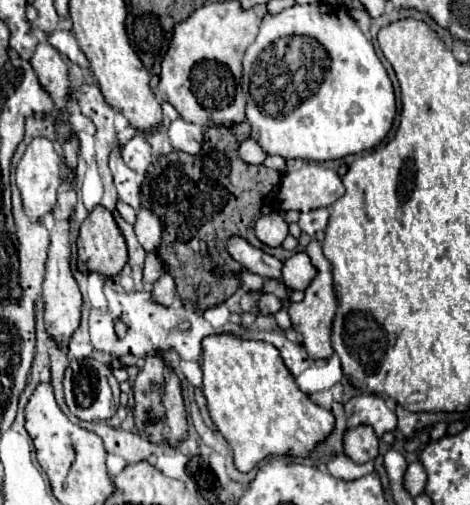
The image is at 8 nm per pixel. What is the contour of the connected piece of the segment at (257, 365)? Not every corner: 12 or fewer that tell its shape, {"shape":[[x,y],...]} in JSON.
{"shape":[[202,340],[202,392],[240,472],[334,428],[280,352]]}

